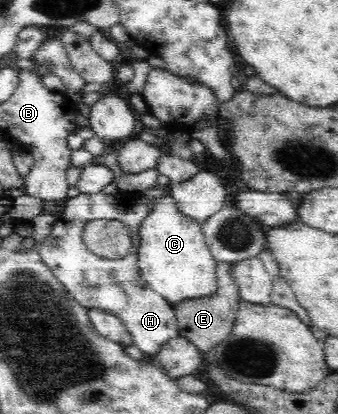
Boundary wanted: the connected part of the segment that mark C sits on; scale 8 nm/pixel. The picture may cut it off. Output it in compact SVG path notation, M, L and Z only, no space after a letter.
M171 193L155 199L155 208L141 224L138 235L140 248L137 261L140 275L144 283L165 298L172 307L184 300L216 294L218 262L205 243L201 224L180 214Z

